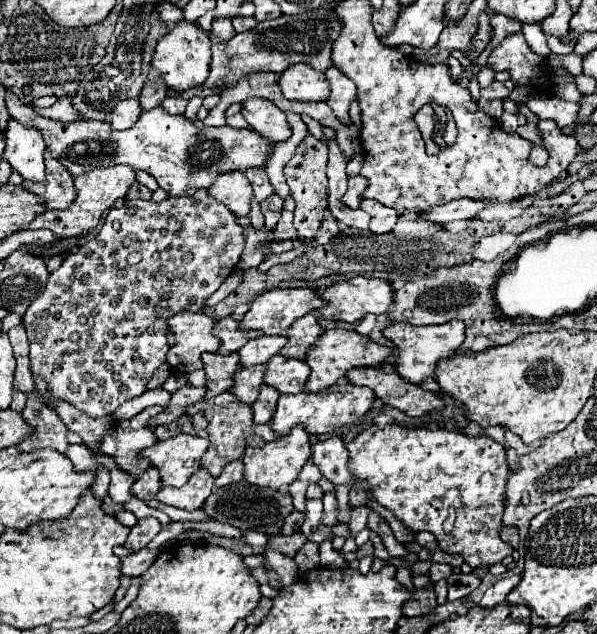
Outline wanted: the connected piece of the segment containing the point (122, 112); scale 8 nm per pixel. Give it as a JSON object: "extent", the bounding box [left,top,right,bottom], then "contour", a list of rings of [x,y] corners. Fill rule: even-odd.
{"extent":[110,99,142,131],"contour":[[[126,99],[122,105],[114,107],[110,127],[116,129],[116,131],[124,131],[124,129],[132,127],[138,121],[140,113],[142,113],[142,109],[140,109],[138,101],[136,99]]]}

